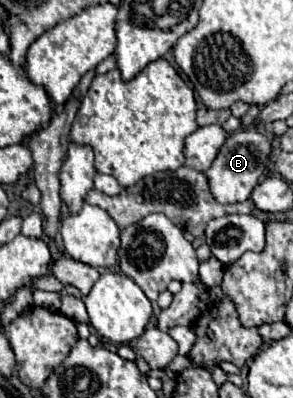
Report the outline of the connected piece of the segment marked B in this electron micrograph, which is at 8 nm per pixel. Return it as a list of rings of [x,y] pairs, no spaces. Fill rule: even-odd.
[[[256,130],[232,132],[226,138],[226,142],[222,144],[210,170],[206,170],[208,186],[210,186],[210,192],[214,194],[214,198],[220,204],[238,204],[238,202],[248,200],[248,196],[254,190],[254,186],[258,184],[260,176],[266,174],[270,152],[272,152],[272,144],[260,132],[256,132]]]

